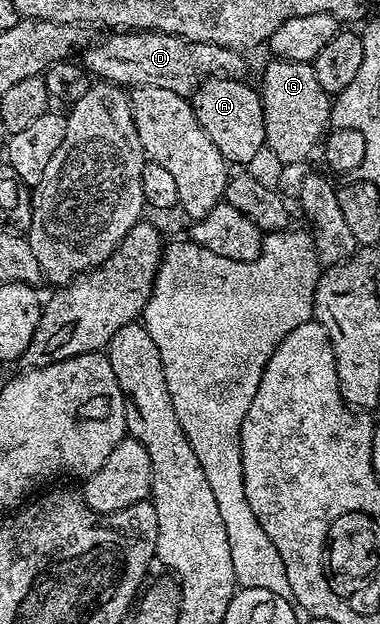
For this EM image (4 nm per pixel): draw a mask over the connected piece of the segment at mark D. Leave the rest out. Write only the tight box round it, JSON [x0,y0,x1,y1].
[81,30,247,96]

